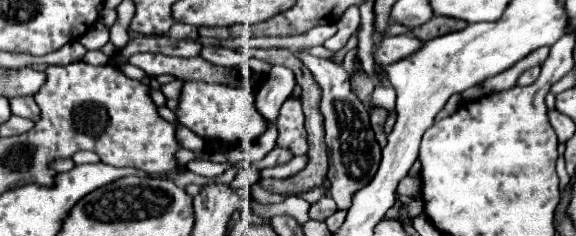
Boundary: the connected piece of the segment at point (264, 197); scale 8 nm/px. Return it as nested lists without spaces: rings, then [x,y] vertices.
[[[256,182],[256,184],[252,186],[252,194],[254,194],[254,200],[256,200],[256,202],[260,202],[260,204],[282,202],[282,200],[286,200],[288,196],[292,196],[292,194],[274,194],[274,192],[268,192],[268,190],[264,190],[264,188],[262,188],[262,184],[260,184],[260,182]]]

